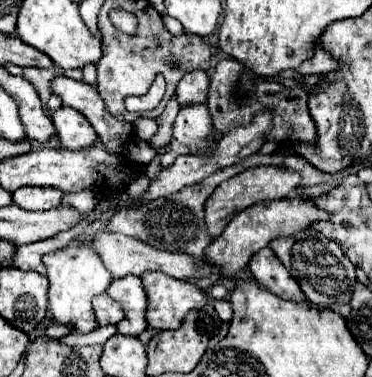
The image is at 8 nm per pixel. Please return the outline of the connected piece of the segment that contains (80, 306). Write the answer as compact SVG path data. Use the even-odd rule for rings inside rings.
M88 239L79 247L66 246L44 255L46 277L50 281L50 315L58 325L70 327L72 333L90 333L98 329L96 315L92 311L92 297L104 293L112 281L112 275L94 253Z

